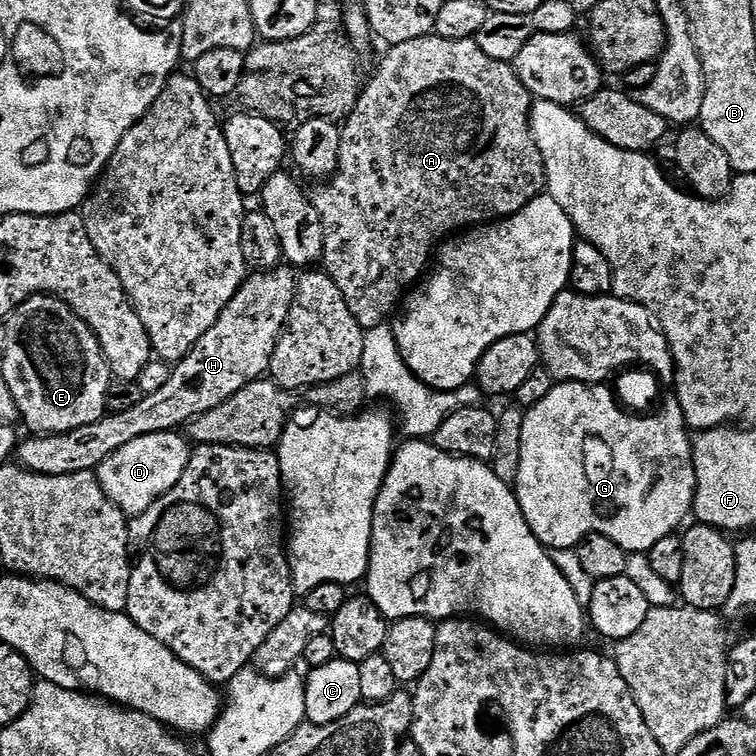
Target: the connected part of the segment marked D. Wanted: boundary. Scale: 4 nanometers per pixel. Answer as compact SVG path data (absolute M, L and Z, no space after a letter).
M179 431L146 434L142 438L134 438L134 442L126 442L122 450L114 450L114 454L110 454L110 458L106 458L106 462L96 469L96 479L125 516L140 516L150 510L158 497L169 492L178 478L182 478L189 455L189 441Z

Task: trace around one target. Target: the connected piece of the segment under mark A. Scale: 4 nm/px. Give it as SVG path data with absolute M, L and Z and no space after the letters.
M429 34L422 38L414 38L410 42L393 44L387 51L388 53L381 58L376 73L369 80L367 77L366 83L360 89L360 95L356 98L355 106L343 121L340 129L342 146L338 150L338 166L335 174L327 182L321 183L317 187L320 189L316 193L312 192L310 196L312 204L321 215L322 230L325 231L323 267L328 277L338 286L338 290L342 290L346 298L346 306L350 306L350 314L354 314L360 327L365 330L383 325L388 320L387 316L392 311L393 313L397 311L405 293L425 275L441 242L461 230L471 230L479 225L491 224L518 214L522 206L526 206L535 196L545 191L548 183L542 154L532 137L534 97L528 93L526 86L522 86L512 64L498 62L498 58L490 58L474 38L451 40Z

